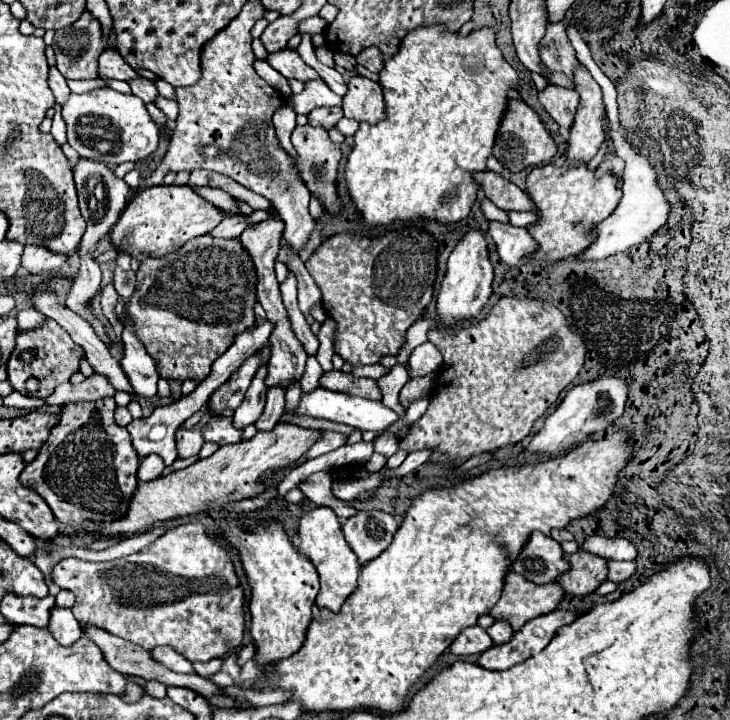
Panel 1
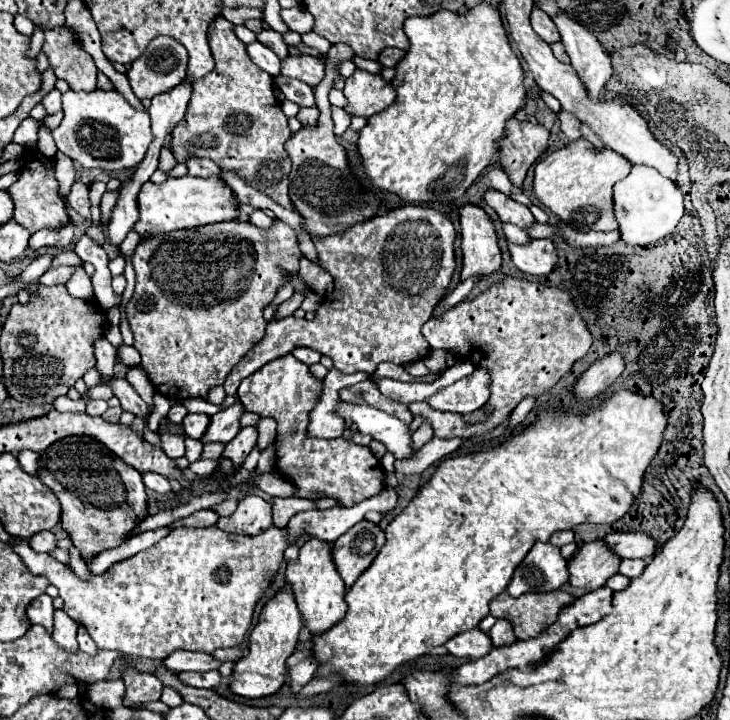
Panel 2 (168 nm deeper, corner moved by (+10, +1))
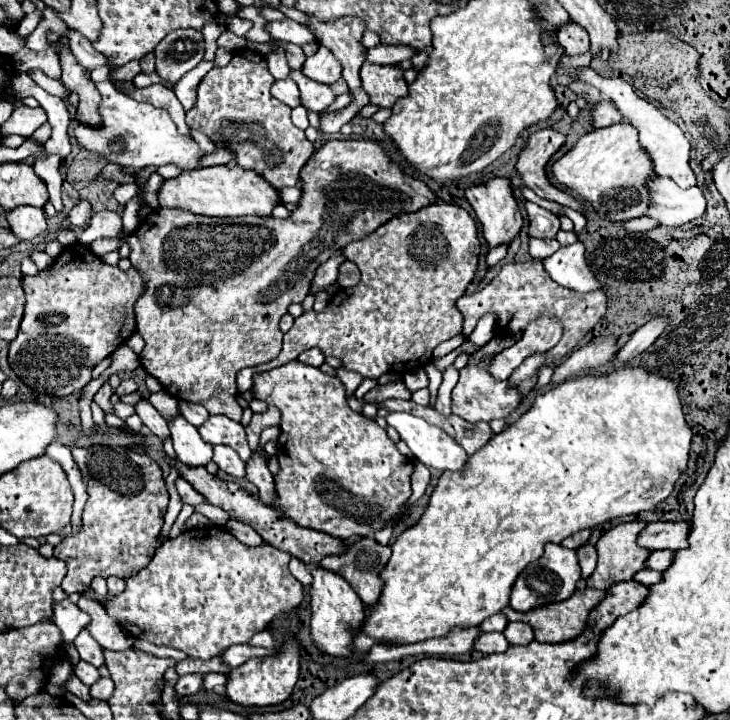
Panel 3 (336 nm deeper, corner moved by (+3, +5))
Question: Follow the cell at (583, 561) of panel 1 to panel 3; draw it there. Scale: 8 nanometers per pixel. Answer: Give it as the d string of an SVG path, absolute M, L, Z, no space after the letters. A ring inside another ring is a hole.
M641 519L621 523L613 529L609 529L597 541L595 547L597 547L597 553L599 553L599 561L597 561L595 573L587 579L587 587L591 587L591 589L609 589L611 585L615 585L619 581L631 581L637 571L647 567L647 557L651 555L651 551L637 545L637 537L645 529L645 525L647 525L647 521L641 521Z

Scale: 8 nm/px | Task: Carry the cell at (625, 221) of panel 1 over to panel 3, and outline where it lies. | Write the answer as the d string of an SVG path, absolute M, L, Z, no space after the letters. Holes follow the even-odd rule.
M655 177L649 181L651 207L649 217L655 217L661 225L677 227L701 217L707 209L707 197L701 187L681 189L667 177Z

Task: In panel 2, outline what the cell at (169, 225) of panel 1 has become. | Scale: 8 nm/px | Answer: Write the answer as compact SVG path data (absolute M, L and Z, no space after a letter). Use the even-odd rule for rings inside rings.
M170 177L168 181L156 185L152 181L144 183L138 193L138 211L140 219L132 227L142 239L160 235L160 233L172 233L180 229L194 229L208 223L220 223L220 221L232 221L238 217L236 213L236 201L226 183L222 183L216 177Z

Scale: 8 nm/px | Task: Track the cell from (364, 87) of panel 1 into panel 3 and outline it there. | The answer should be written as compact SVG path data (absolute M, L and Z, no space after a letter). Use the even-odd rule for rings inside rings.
M363 63L361 67L363 89L369 93L371 103L379 107L393 107L393 103L409 93L403 71L397 65Z

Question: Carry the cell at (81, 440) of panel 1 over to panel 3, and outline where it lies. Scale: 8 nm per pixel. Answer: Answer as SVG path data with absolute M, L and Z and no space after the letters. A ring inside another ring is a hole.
M73 447L73 457L83 473L83 481L87 485L89 499L85 503L83 515L81 515L81 531L73 531L67 535L53 551L53 555L67 563L67 575L61 583L61 589L65 595L71 593L83 593L83 589L89 589L93 577L133 577L139 569L147 567L151 557L155 555L155 549L163 543L161 541L161 527L163 527L163 515L167 511L169 493L165 489L163 471L155 459L151 459L147 453L135 453L127 447L121 447L121 451L115 447L87 447L79 449Z

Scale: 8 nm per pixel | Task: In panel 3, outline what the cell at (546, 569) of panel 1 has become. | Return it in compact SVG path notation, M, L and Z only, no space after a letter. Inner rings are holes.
M549 543L545 547L543 557L539 557L539 561L533 561L531 565L527 565L527 569L523 569L523 573L517 577L513 591L511 591L511 603L509 605L515 611L527 613L531 609L537 609L537 607L543 607L549 603L565 601L575 591L579 579L581 579L581 567L577 563L577 553L563 547L563 545Z

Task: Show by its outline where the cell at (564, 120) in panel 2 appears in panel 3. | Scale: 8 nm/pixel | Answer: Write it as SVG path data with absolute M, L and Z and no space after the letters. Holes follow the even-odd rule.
M611 101L597 103L593 107L591 115L593 115L595 127L609 127L609 125L615 125L615 123L621 123L623 121L623 115L615 109L615 105L611 105Z

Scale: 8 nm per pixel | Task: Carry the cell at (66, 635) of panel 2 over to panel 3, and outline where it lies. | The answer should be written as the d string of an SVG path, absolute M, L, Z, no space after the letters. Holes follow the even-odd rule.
M83 629L77 639L75 639L75 647L81 655L83 661L95 665L95 667L101 667L105 663L105 657L103 657L103 647L91 637L91 633L87 629Z

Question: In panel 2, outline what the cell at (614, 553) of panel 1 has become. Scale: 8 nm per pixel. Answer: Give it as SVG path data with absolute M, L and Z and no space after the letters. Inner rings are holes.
M608 533L604 537L608 549L626 559L644 559L656 553L656 541L644 533Z

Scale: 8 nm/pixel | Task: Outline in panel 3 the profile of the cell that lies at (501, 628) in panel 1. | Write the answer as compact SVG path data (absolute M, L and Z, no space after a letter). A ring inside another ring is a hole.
M511 621L511 623L505 627L503 635L507 637L507 641L509 641L511 645L529 645L529 643L535 639L531 625L527 625L527 623L523 623L523 621Z

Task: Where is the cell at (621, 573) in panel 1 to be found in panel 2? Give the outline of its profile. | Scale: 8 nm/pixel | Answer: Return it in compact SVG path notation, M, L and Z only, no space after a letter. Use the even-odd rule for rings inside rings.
M622 559L618 573L622 573L622 575L632 579L632 577L638 577L644 571L644 567L646 567L644 559Z

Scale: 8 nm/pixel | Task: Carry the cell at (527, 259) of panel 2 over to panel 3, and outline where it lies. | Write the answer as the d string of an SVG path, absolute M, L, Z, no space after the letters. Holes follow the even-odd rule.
M577 241L569 247L561 247L557 253L547 257L545 261L547 273L563 287L573 289L577 293L589 293L601 289L601 283L593 275L587 265L583 243Z

